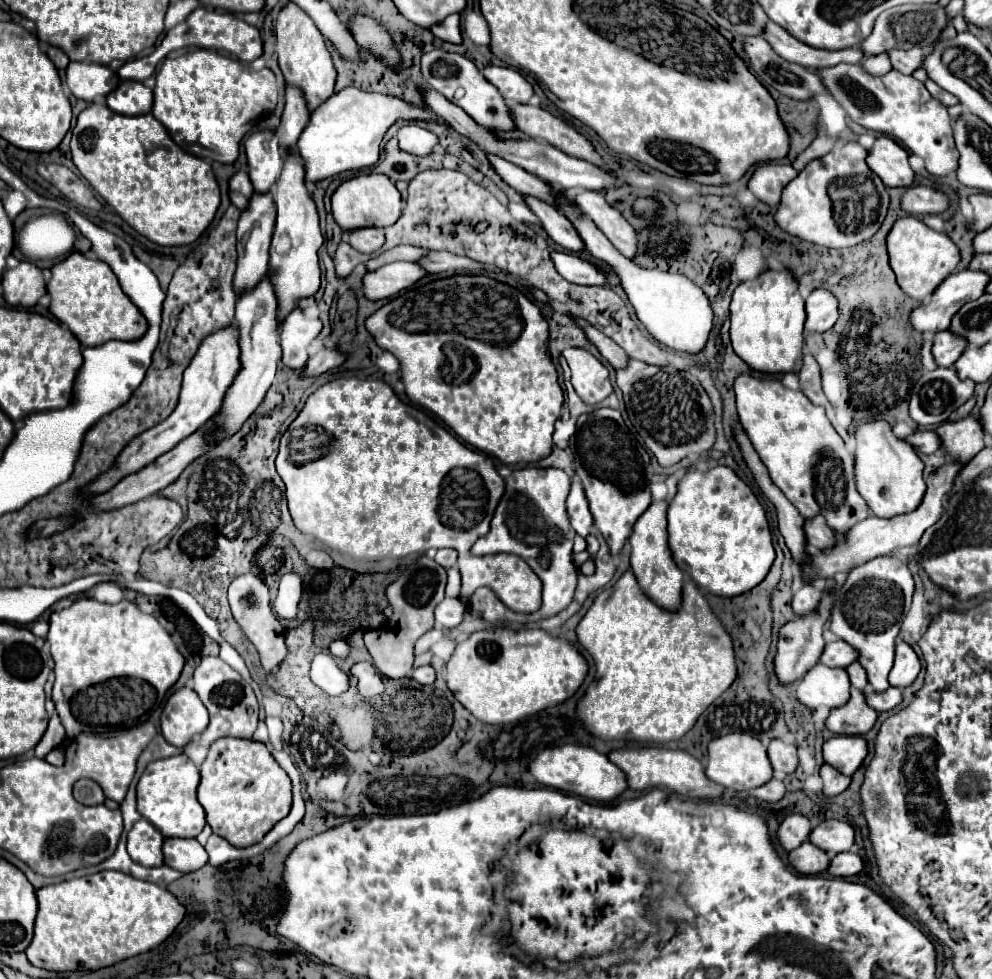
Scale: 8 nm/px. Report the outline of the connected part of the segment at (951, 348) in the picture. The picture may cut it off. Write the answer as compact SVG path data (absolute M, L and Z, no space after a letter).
M939 332L933 340L933 356L935 362L939 366L953 366L957 362L957 358L963 354L963 350L967 348L967 340L955 332Z

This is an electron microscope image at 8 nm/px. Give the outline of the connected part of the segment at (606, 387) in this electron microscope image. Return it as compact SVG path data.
M567 348L563 356L571 368L571 384L579 398L587 404L599 404L613 388L609 382L609 370L591 352L583 348Z

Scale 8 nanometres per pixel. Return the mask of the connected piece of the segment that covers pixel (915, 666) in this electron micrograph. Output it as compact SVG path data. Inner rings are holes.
M899 642L895 648L895 664L889 672L889 684L897 688L907 688L915 682L915 678L919 676L919 670L921 670L921 662L915 650L909 644Z

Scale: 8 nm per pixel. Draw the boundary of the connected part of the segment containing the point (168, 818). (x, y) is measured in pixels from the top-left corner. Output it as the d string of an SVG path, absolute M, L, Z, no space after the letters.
M185 754L155 760L145 768L137 784L137 810L163 836L195 838L205 826L205 810L197 802L197 786L199 786L199 768Z

